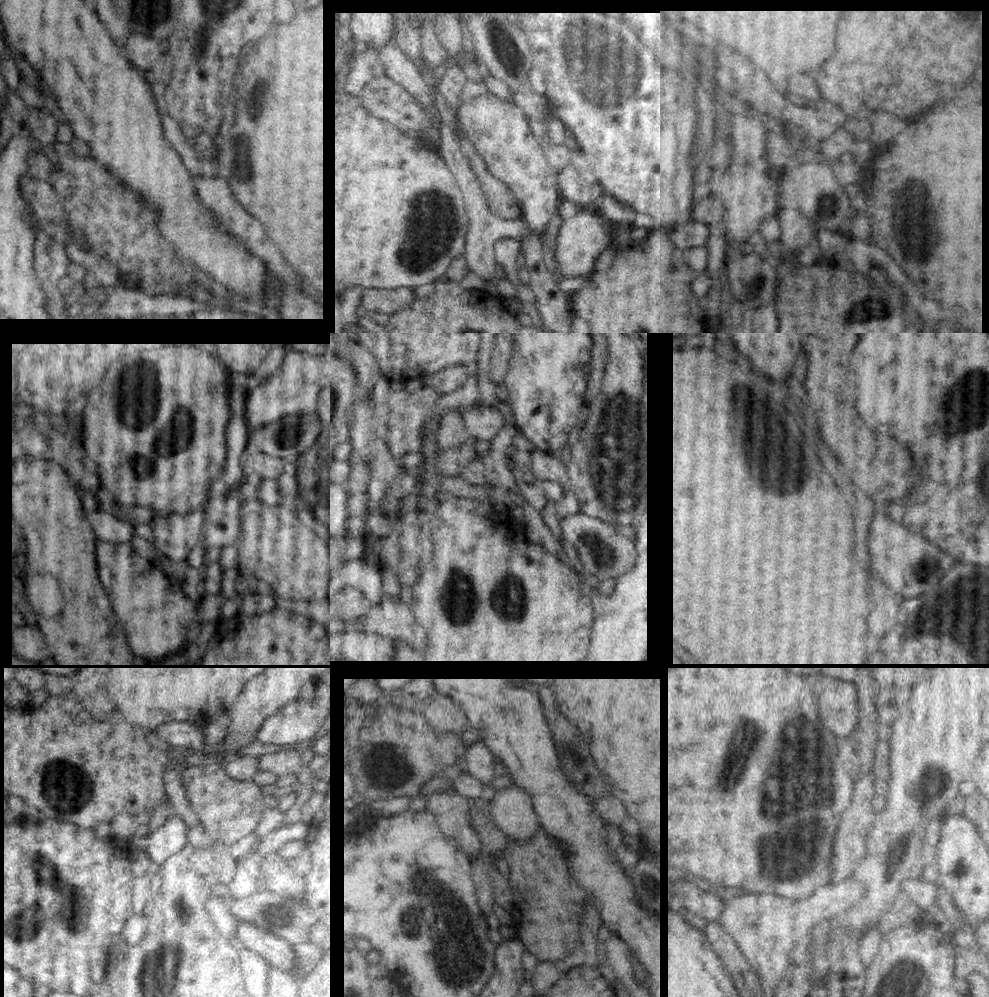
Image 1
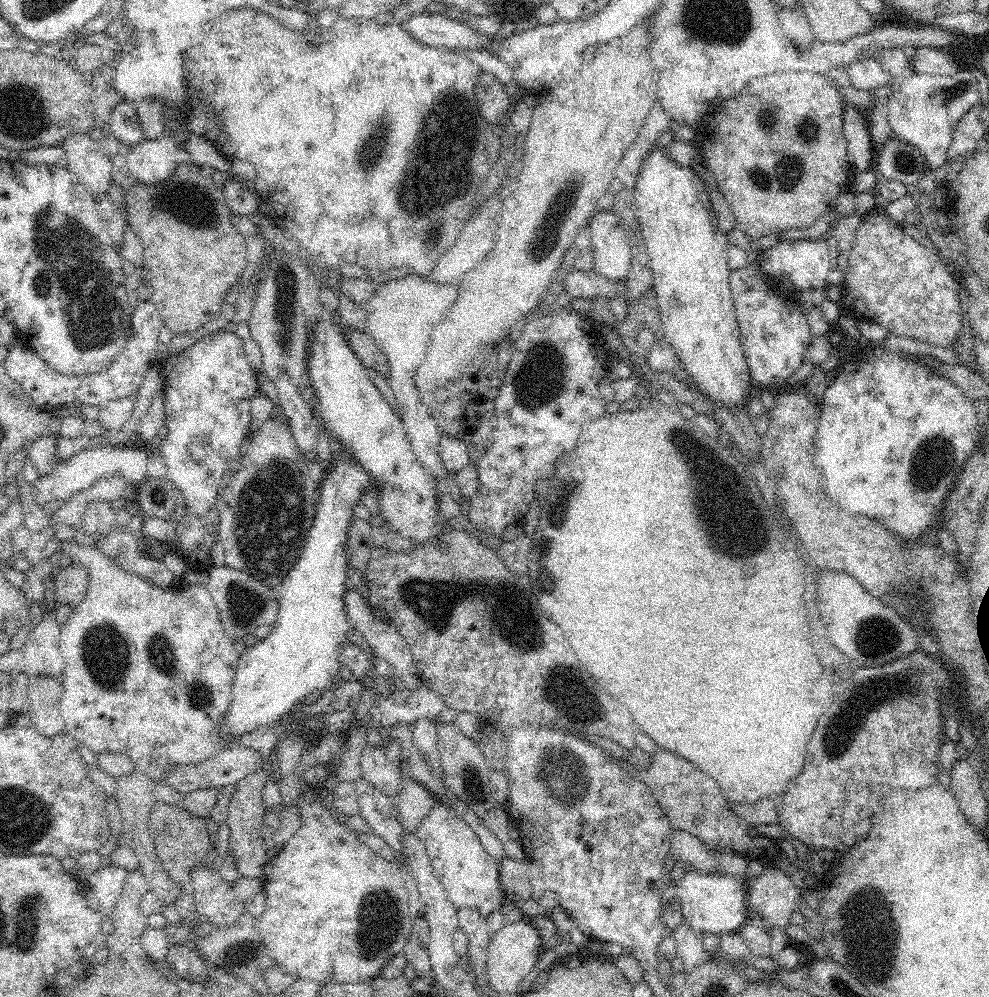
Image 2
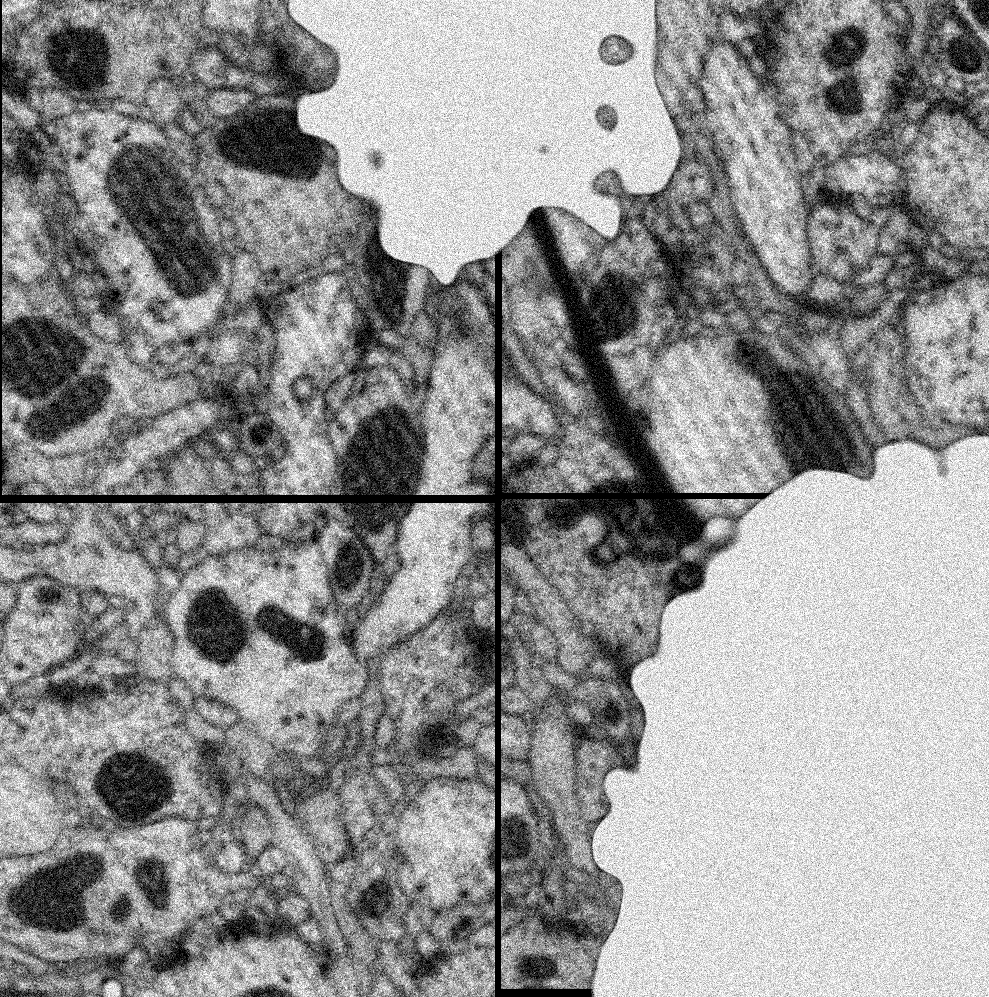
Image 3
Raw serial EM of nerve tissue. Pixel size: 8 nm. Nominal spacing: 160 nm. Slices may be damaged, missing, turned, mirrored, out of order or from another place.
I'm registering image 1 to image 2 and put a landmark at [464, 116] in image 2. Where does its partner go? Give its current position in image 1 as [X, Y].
[817, 734]

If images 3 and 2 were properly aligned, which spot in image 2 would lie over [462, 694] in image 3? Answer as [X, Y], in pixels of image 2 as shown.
[341, 759]

